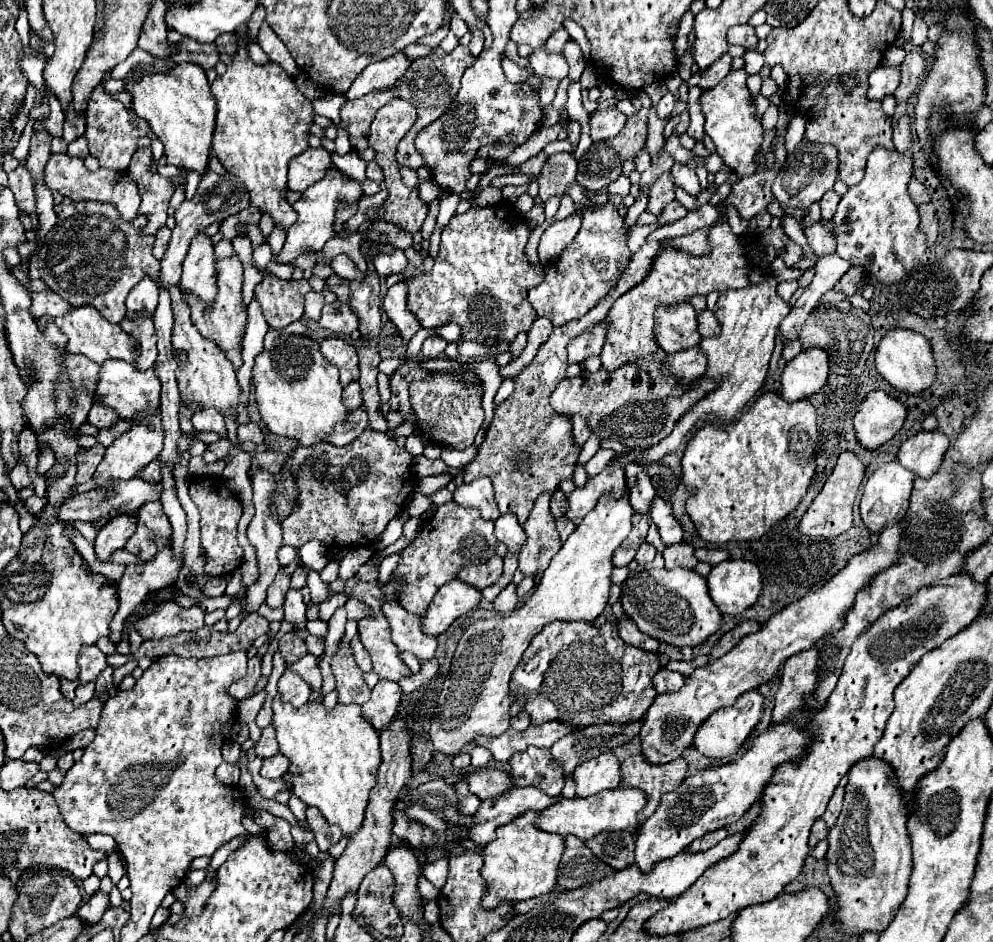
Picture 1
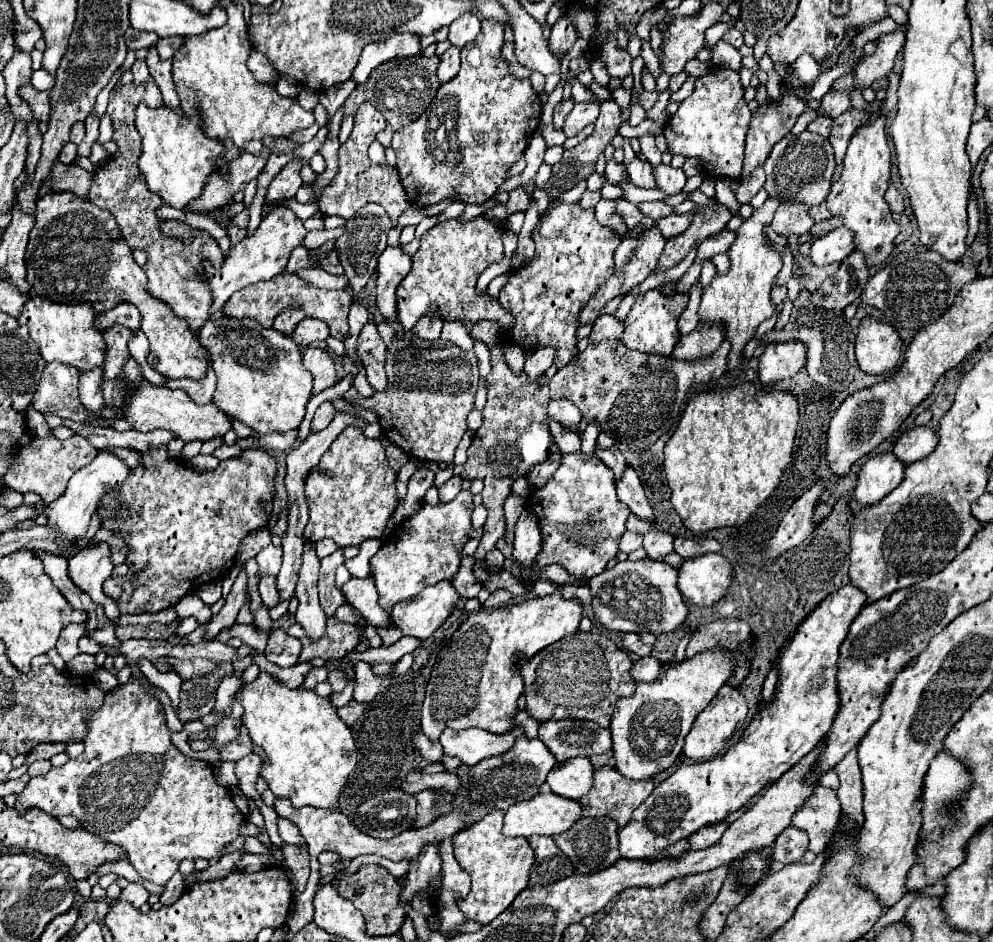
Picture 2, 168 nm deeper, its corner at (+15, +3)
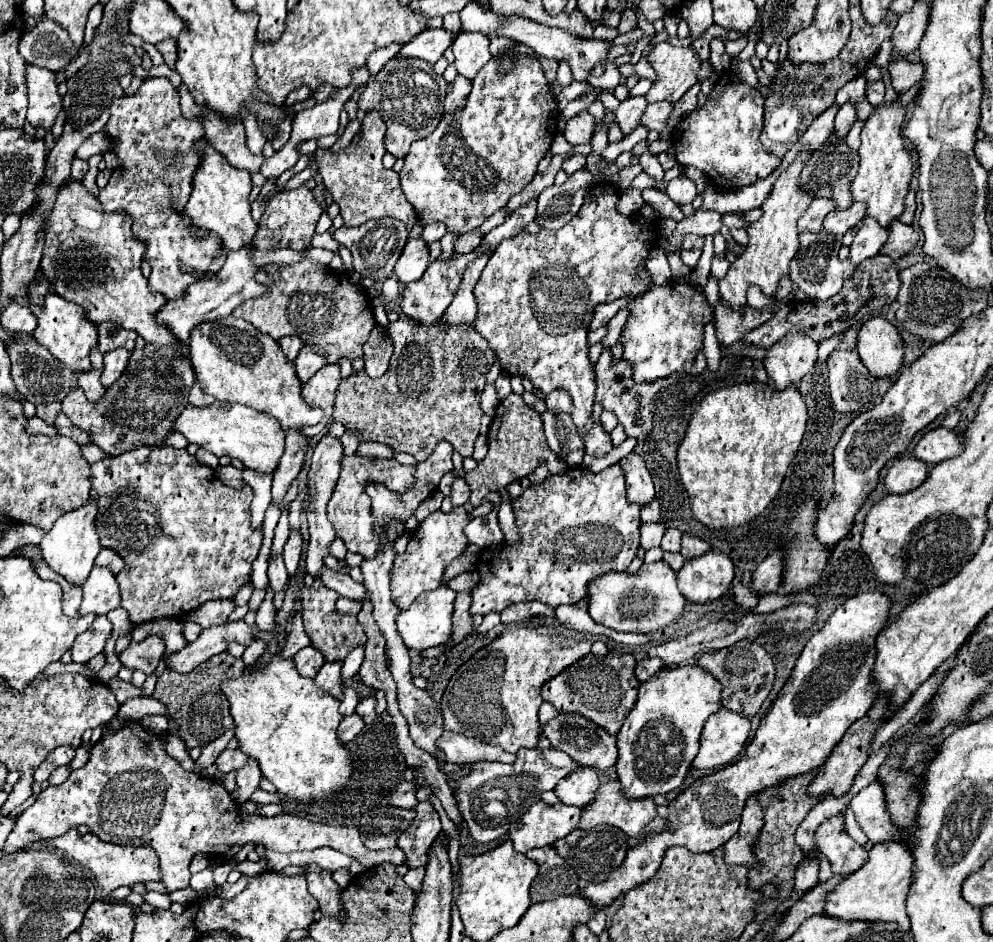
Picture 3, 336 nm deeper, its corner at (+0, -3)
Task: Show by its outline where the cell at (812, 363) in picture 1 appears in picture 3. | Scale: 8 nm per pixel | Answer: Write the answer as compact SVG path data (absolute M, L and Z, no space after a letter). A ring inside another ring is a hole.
M804 334L784 336L784 340L778 340L772 348L768 348L762 362L768 378L776 384L776 390L798 384L800 378L814 366L818 358L816 350L818 344Z

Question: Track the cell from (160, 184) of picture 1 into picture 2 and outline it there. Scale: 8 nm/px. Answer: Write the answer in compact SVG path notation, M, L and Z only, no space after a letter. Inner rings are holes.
M149 78L141 86L125 84L109 98L107 114L113 120L113 128L115 128L113 140L119 144L119 152L113 154L109 162L101 164L101 168L95 170L95 180L91 184L87 200L99 208L107 208L115 216L123 240L133 250L135 248L147 250L149 262L145 264L145 272L149 278L149 288L147 288L149 294L161 298L175 312L175 316L183 318L189 330L197 334L197 330L209 320L209 306L213 304L209 286L205 286L205 278L197 278L197 270L201 270L201 262L205 262L205 258L209 258L213 266L221 266L225 256L217 246L215 238L209 236L209 232L199 232L197 236L205 236L205 240L199 242L197 246L195 244L187 246L185 250L181 238L165 236L159 232L159 218L155 216L155 208L161 204L161 198L157 198L157 194L153 194L145 186L145 178L141 178L141 170L137 168L137 160L141 156L141 138L133 120L135 120L135 106L139 104L139 100L143 100L149 108L157 108L163 104L161 92L153 82L153 78Z

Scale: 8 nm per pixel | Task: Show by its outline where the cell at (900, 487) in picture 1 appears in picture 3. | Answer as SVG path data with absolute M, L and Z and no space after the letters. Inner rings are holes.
M900 458L892 464L892 468L888 470L886 476L886 488L892 494L904 494L910 492L914 488L918 488L920 484L924 484L924 480L928 478L928 464L924 464L920 458Z

